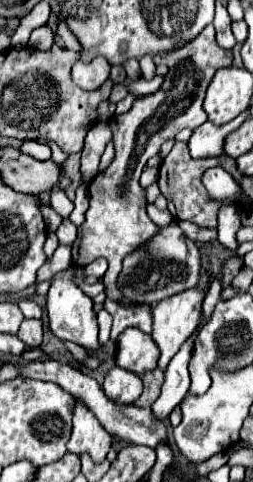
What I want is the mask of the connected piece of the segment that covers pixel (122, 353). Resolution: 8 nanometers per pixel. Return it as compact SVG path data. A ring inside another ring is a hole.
M135 327L119 335L119 341L117 341L119 367L133 371L137 375L143 375L157 367L157 357L159 357L159 349L157 349L157 343L151 339L151 335Z

